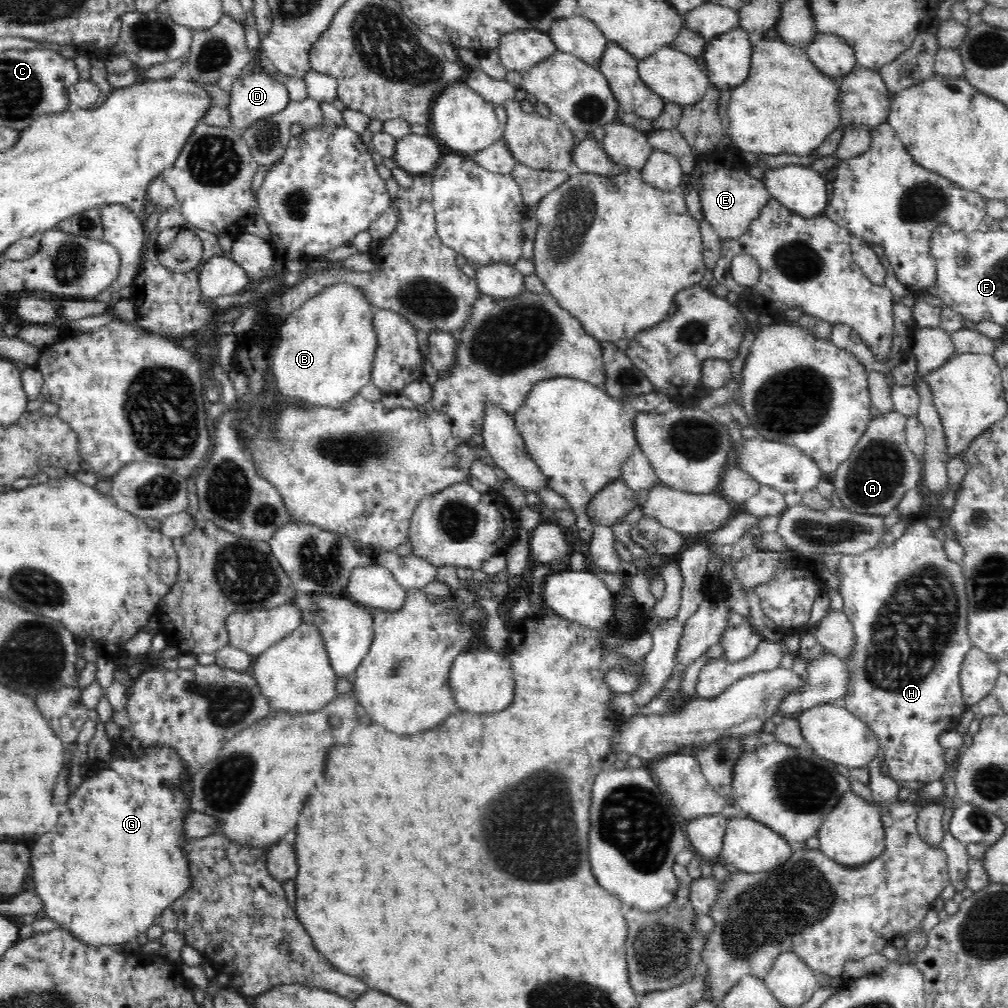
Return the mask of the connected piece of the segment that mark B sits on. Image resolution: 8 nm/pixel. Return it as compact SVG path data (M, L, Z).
M336 281L289 313L278 328L278 342L271 352L271 369L278 390L299 403L344 405L371 380L378 344L372 322L374 309L360 285Z

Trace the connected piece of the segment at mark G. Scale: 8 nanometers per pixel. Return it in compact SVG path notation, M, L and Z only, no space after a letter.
M124 734L108 739L108 756L96 756L96 760L90 762L87 760L82 765L84 766L84 776L80 776L80 784L76 784L76 788L72 788L72 792L68 792L66 810L70 810L70 814L64 814L60 818L60 822L52 828L52 832L44 832L44 836L36 835L36 838L32 838L32 842L24 842L24 844L28 844L33 872L31 878L35 884L35 893L42 901L46 917L60 924L62 929L74 933L76 937L88 944L123 945L137 938L139 934L146 933L152 925L157 924L162 912L189 889L191 871L189 869L190 860L187 859L186 852L183 852L186 842L183 822L187 812L196 812L196 809L191 807L190 798L192 776L197 770L188 767L183 757L179 756L179 753L175 752L175 748L170 745L164 745L156 741L143 744L141 740L133 739L131 735L126 737Z

